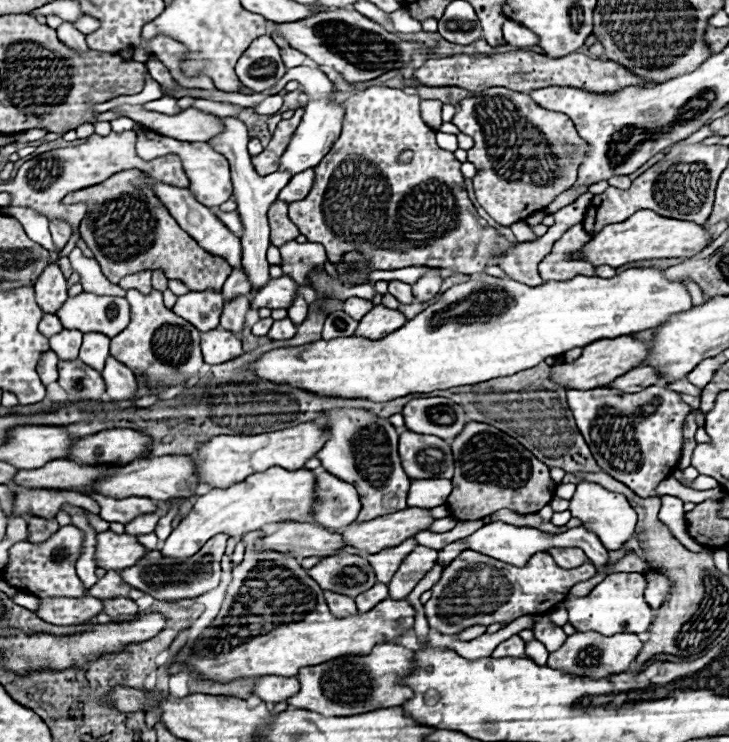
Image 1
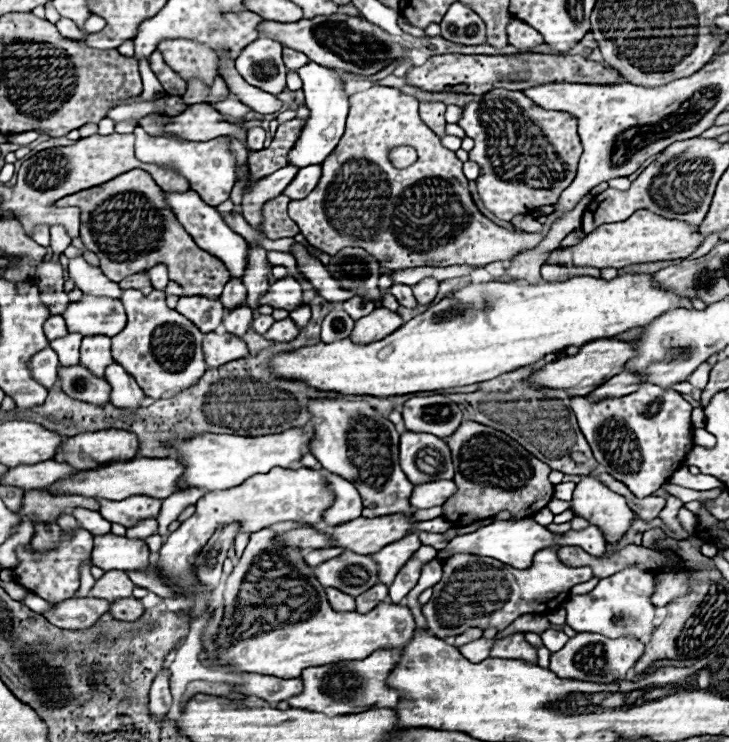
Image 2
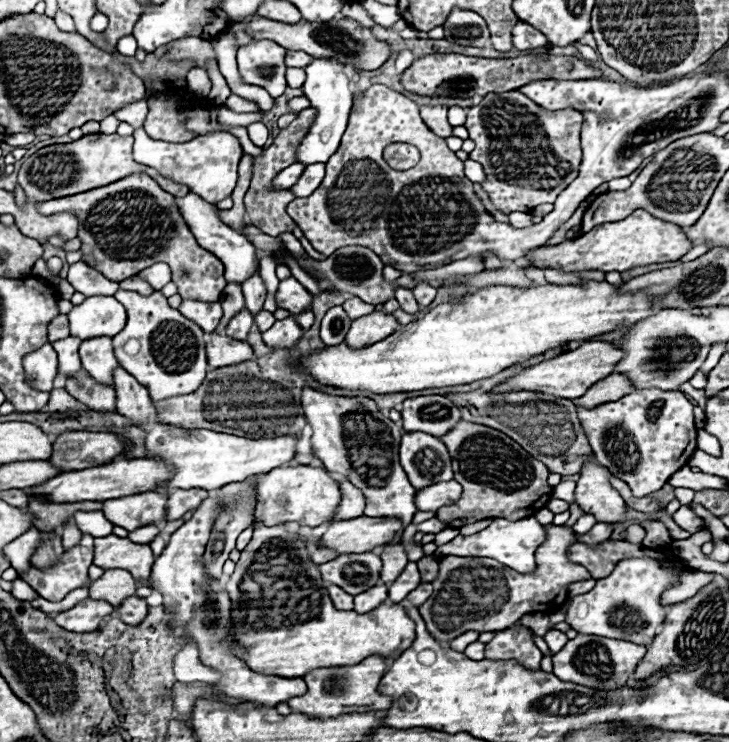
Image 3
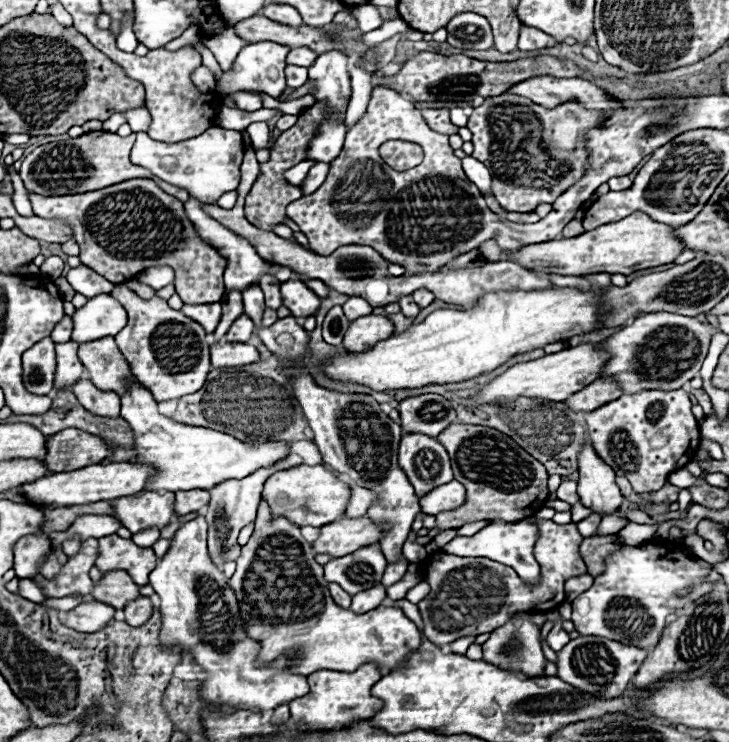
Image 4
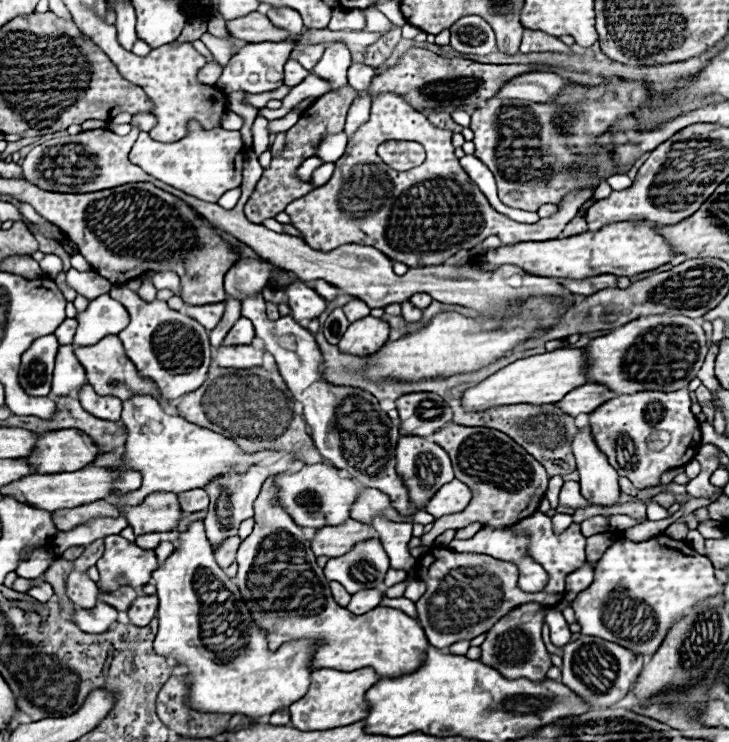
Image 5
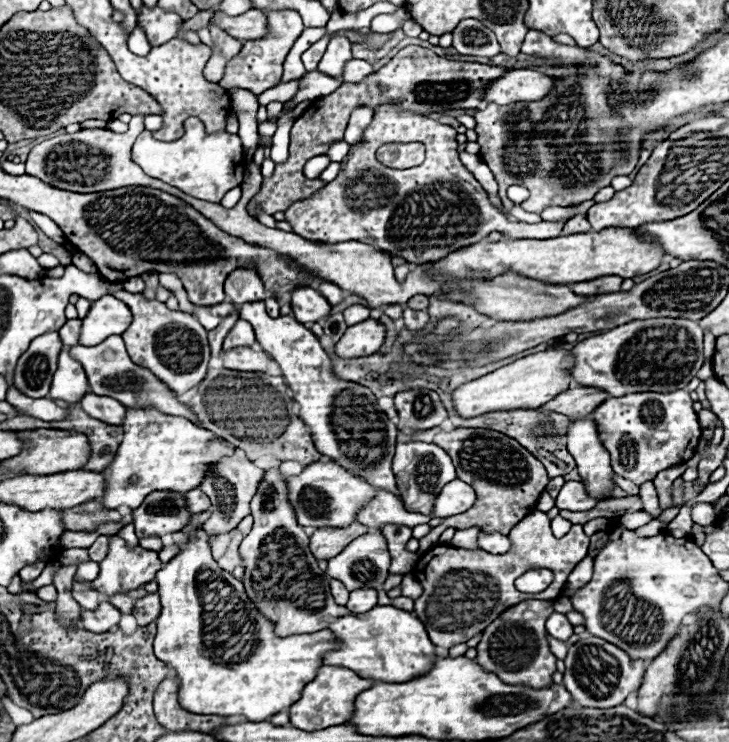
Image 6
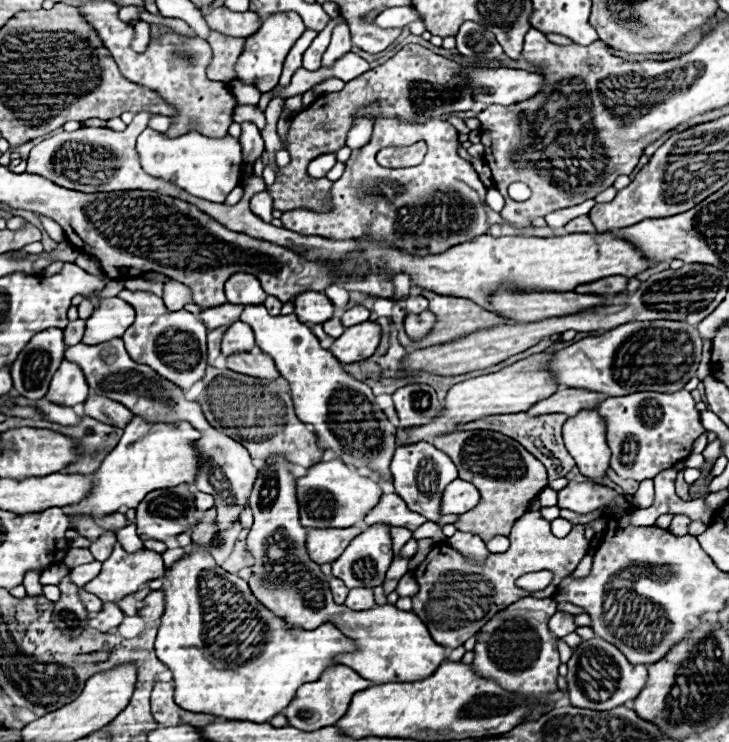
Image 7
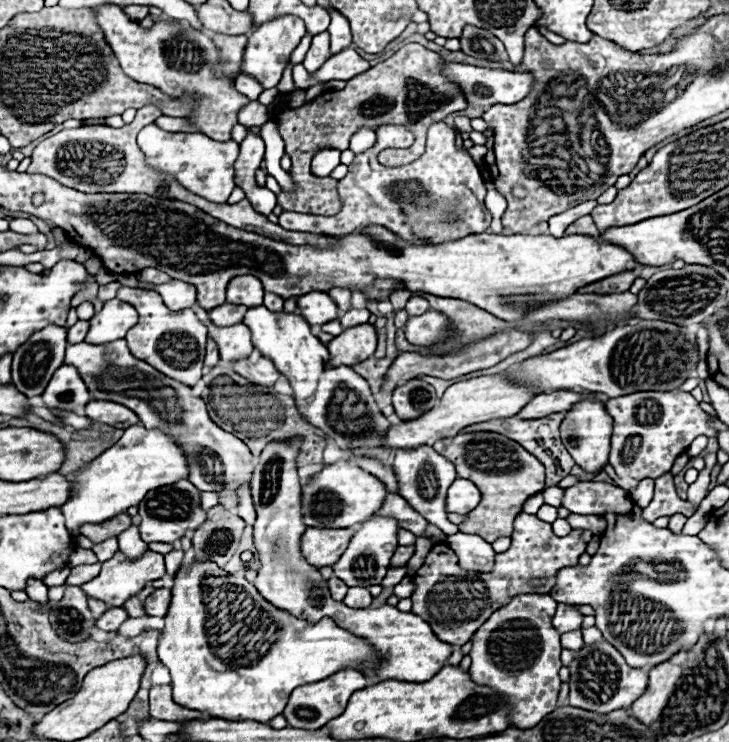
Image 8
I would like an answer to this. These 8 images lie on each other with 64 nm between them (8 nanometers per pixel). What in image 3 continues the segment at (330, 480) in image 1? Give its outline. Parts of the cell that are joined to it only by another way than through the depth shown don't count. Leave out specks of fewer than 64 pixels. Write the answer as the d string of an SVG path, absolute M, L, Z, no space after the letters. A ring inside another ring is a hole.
M338 480L340 492L342 492L342 502L340 508L336 508L332 520L352 520L354 516L364 514L364 494L352 486L348 480Z

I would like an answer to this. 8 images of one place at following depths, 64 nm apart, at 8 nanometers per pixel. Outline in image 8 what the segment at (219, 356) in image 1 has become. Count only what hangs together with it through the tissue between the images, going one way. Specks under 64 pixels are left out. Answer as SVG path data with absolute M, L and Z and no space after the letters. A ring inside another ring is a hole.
M264 356L256 364L252 364L248 358L246 360L234 360L232 368L240 376L244 376L244 378L252 380L254 384L260 384L260 386L274 386L276 380L280 378L280 372Z

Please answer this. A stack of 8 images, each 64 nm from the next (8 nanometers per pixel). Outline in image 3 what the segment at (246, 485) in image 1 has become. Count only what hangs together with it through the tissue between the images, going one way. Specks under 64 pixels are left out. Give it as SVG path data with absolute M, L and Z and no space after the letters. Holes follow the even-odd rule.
M296 466L296 468L274 468L268 474L258 476L254 486L254 528L262 524L284 524L300 522L302 526L320 526L322 522L332 520L334 510L340 504L338 484L328 476L324 468ZM204 498L196 508L194 516L170 536L170 542L166 544L164 552L156 558L152 566L150 580L154 590L162 592L166 608L176 604L174 610L170 610L172 628L182 626L188 638L196 638L196 644L200 648L200 660L222 674L222 680L216 684L216 688L230 698L240 698L244 702L260 702L264 706L276 706L294 696L302 696L306 692L306 682L300 678L280 678L280 676L266 676L266 674L252 672L240 658L230 654L232 642L226 638L230 626L228 624L230 614L214 612L214 604L220 592L214 592L216 588L212 588L212 580L206 578L204 564L202 564L204 546L212 532L214 520L218 520L220 512L222 506L216 498Z

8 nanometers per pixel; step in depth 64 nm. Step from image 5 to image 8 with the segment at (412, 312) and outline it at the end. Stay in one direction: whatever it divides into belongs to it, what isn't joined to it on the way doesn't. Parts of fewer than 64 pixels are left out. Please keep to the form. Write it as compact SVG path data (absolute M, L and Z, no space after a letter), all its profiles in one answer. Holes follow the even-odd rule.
M428 310L420 316L410 316L406 324L406 338L410 344L418 346L432 346L434 342L446 336L446 322L448 318L440 312Z

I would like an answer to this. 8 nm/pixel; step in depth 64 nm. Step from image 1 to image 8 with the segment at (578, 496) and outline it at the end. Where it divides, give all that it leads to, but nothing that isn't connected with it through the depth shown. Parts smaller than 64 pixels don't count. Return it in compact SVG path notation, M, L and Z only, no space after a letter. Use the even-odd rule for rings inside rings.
M598 398L582 400L570 412L566 412L566 418L560 424L560 434L562 434L562 442L566 450L572 454L572 458L584 472L598 474L608 464L612 418L606 414L604 404Z

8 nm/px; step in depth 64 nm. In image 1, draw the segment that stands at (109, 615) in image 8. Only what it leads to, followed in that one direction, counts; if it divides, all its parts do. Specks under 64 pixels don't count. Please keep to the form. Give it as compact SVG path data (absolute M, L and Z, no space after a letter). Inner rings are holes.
M92 596L84 598L40 598L36 616L58 626L88 624L92 616L102 612L102 602Z

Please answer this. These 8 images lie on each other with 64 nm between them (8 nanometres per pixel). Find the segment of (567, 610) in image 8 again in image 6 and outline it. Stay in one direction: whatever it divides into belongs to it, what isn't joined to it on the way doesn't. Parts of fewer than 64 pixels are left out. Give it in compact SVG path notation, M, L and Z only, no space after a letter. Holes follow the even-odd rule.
M554 612L554 614L548 616L548 620L546 620L546 630L548 630L548 634L550 634L552 638L556 638L556 640L560 640L560 642L566 642L566 640L574 634L574 632L572 632L572 624L566 620L564 614L558 614L558 612Z

